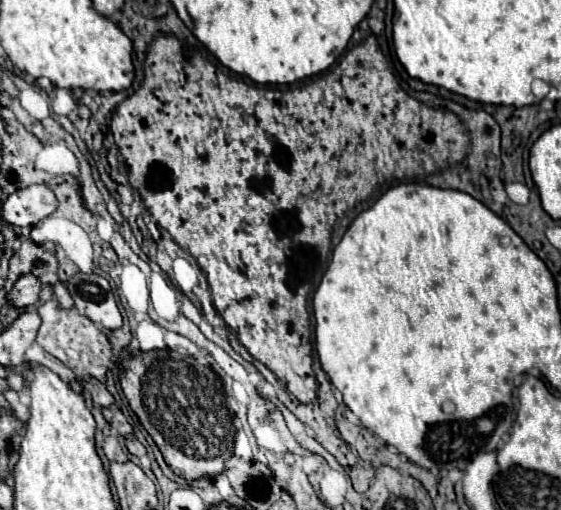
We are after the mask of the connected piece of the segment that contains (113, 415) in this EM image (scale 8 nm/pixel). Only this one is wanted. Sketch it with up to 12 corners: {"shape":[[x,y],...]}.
{"shape":[[101,409],[105,421],[119,435],[129,435],[131,425],[119,409]]}

